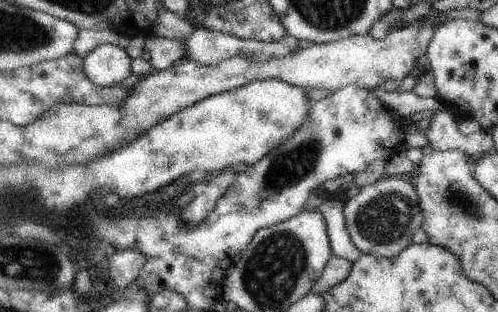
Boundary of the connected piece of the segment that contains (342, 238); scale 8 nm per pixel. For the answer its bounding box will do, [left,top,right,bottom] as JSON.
[317,199,362,263]

